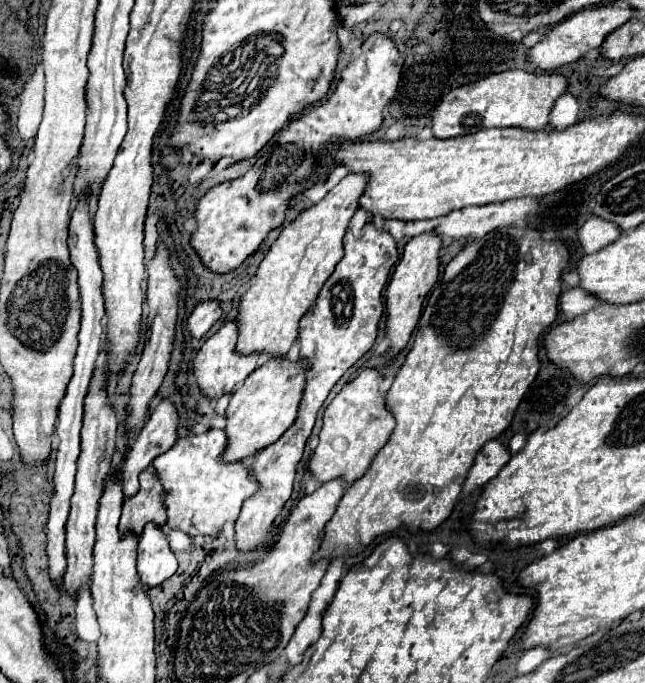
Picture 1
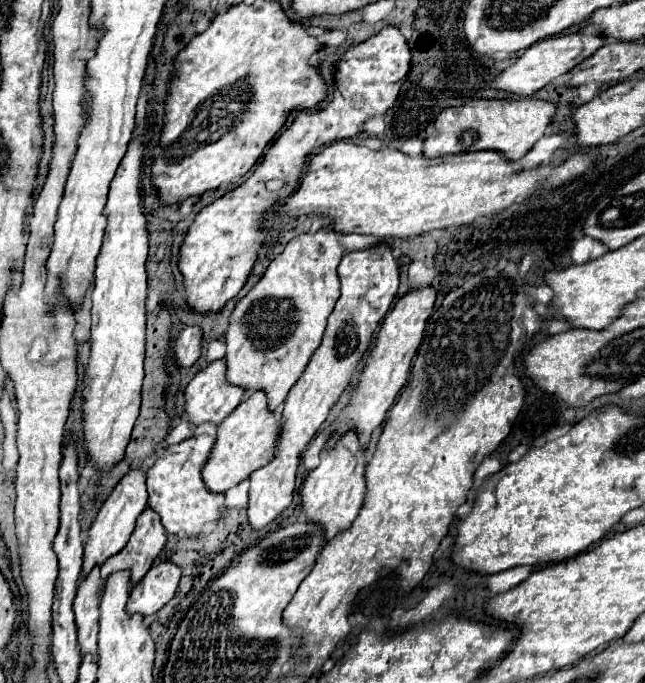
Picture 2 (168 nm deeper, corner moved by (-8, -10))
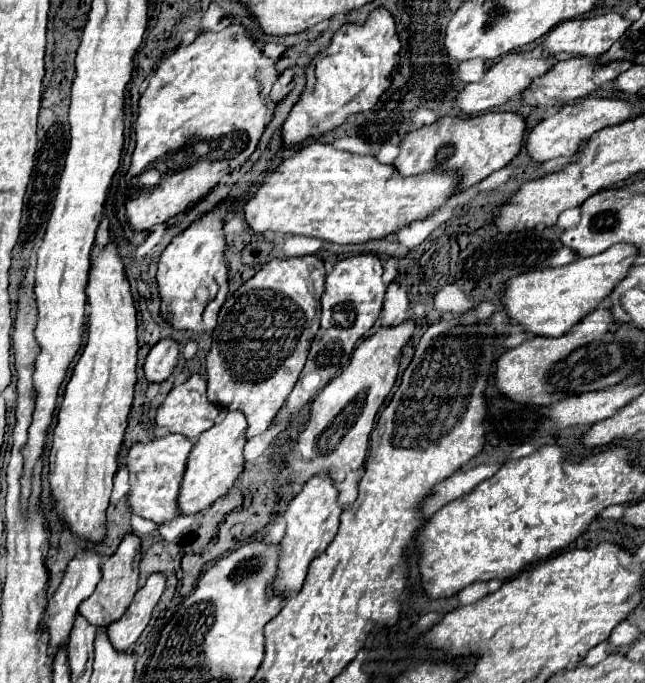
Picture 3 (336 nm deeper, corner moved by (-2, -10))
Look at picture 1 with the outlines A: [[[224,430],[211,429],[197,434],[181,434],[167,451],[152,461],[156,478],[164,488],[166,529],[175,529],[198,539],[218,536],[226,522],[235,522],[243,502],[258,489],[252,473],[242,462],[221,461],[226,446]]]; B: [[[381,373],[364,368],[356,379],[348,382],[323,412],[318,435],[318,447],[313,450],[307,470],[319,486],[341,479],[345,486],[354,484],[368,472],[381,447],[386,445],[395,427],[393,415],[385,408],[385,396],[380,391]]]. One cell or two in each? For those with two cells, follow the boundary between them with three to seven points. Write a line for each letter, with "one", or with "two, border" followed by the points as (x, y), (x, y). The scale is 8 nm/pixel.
A: one
B: one

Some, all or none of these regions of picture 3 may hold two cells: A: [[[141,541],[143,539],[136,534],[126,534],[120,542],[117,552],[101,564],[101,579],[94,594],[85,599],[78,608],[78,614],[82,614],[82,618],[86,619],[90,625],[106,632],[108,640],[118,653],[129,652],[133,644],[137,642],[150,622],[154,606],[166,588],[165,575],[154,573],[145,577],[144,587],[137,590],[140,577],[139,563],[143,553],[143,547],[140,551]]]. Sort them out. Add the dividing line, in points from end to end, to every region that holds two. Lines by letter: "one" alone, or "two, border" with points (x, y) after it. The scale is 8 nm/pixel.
A: two, border (137, 590), (123, 614), (103, 630)

